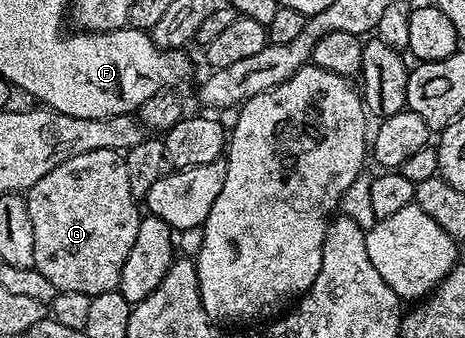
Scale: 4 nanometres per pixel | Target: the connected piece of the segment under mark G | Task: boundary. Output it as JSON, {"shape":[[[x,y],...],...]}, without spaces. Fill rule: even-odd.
{"shape":[[[118,151],[83,152],[83,156],[63,160],[63,164],[51,168],[43,180],[27,191],[25,203],[31,216],[31,228],[35,228],[33,269],[43,272],[58,292],[83,292],[94,298],[117,289],[119,276],[123,276],[123,264],[127,264],[127,255],[135,245],[143,217],[138,199],[131,192],[131,180],[127,180],[127,164]]]}

